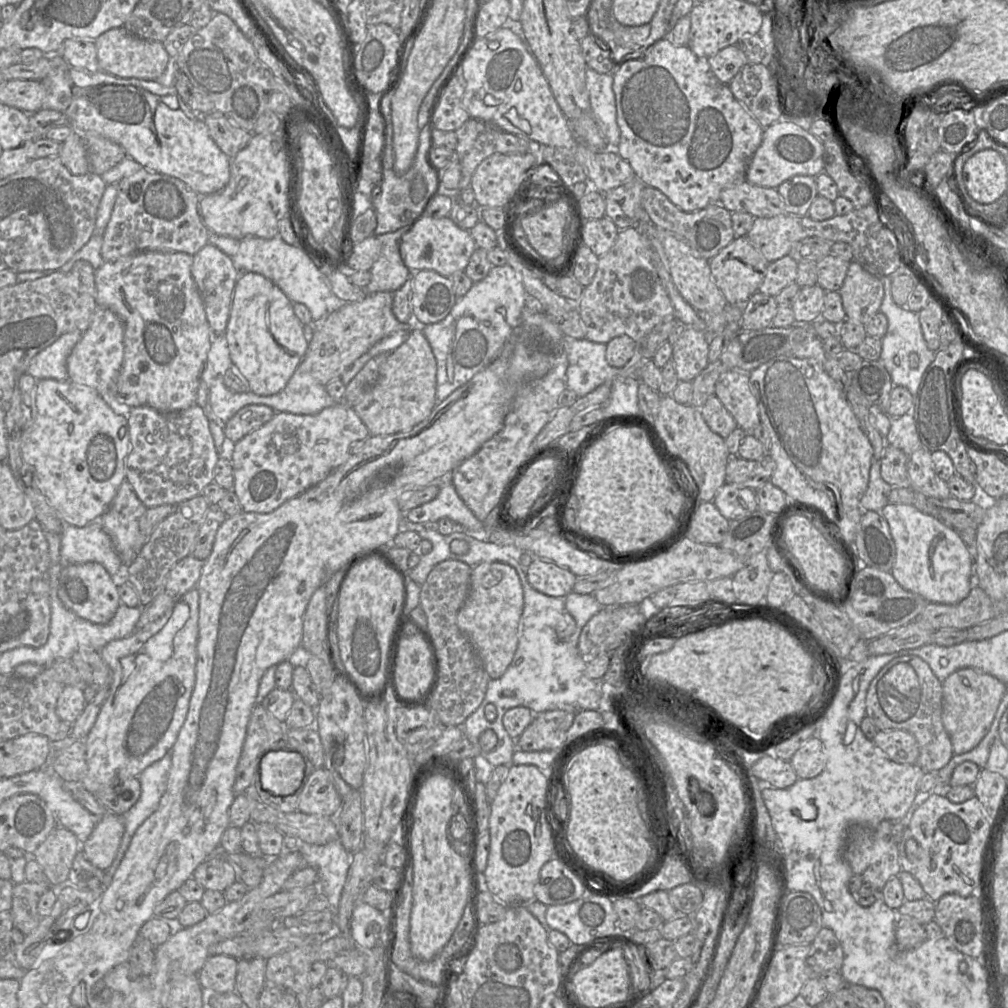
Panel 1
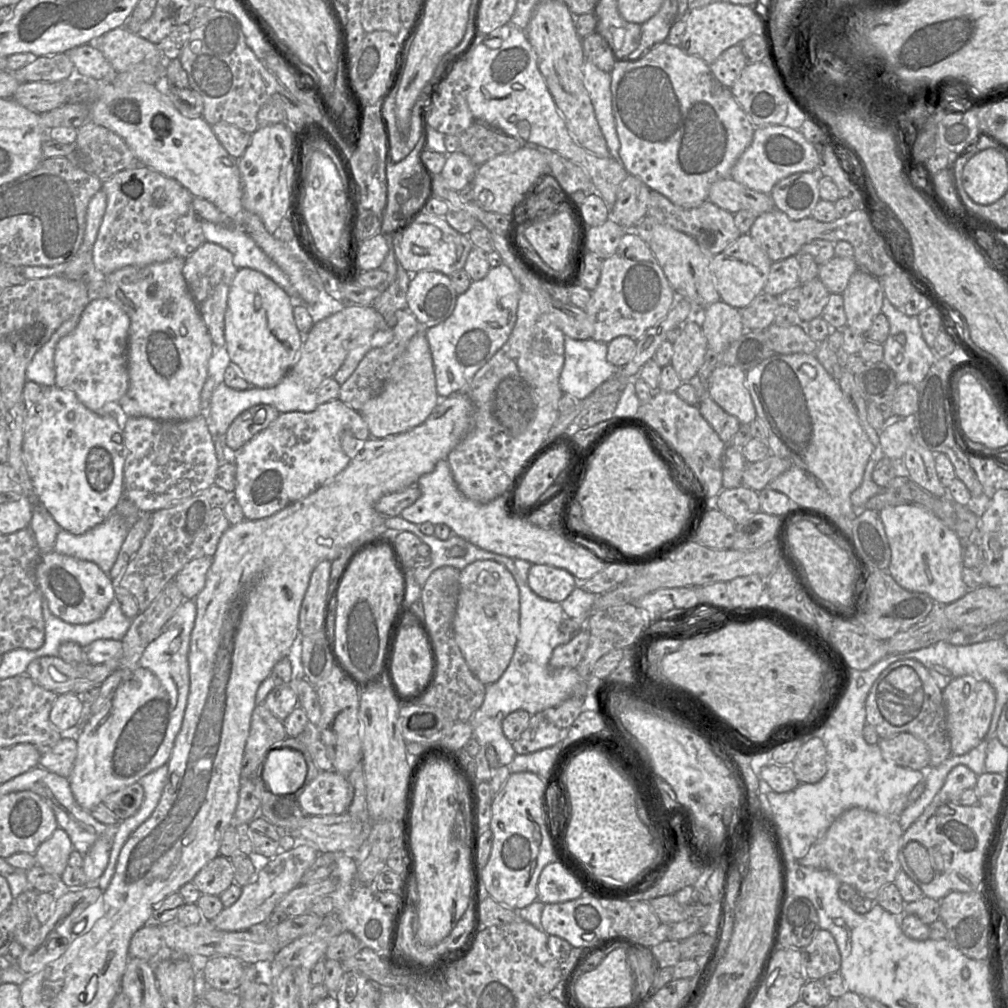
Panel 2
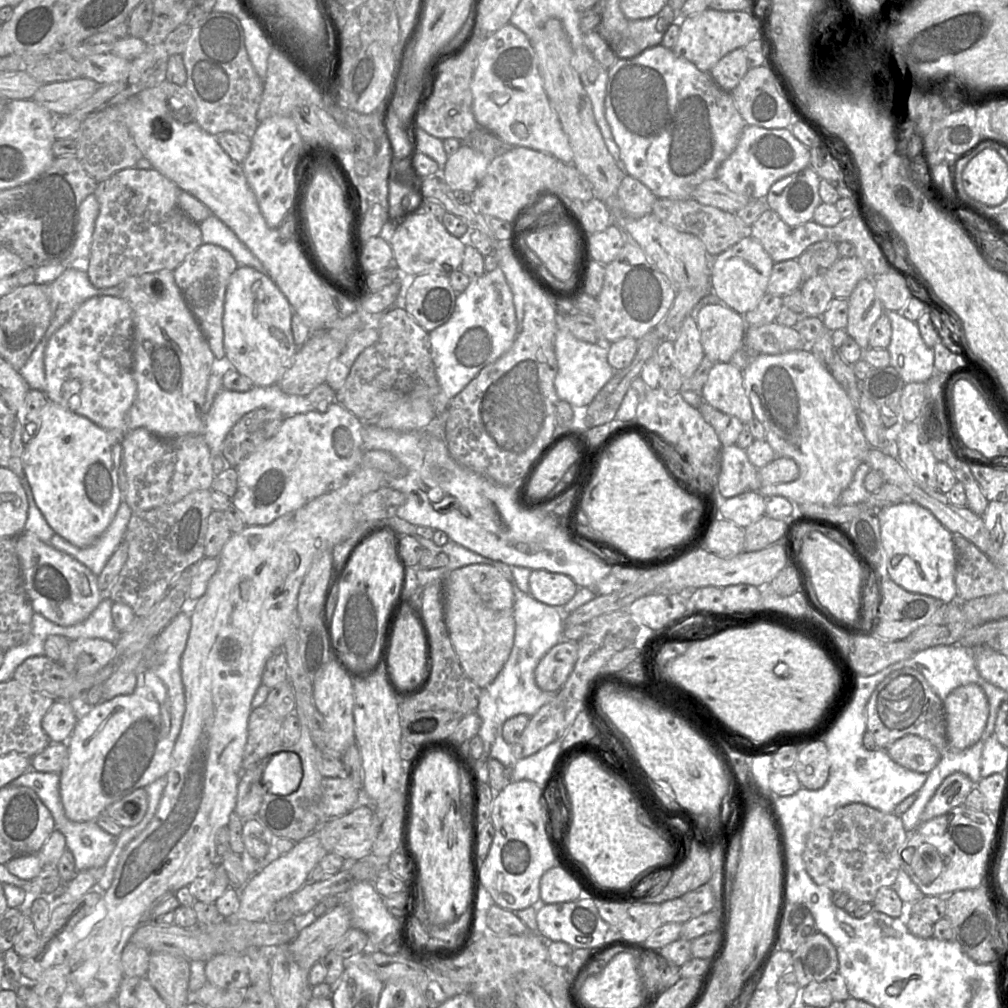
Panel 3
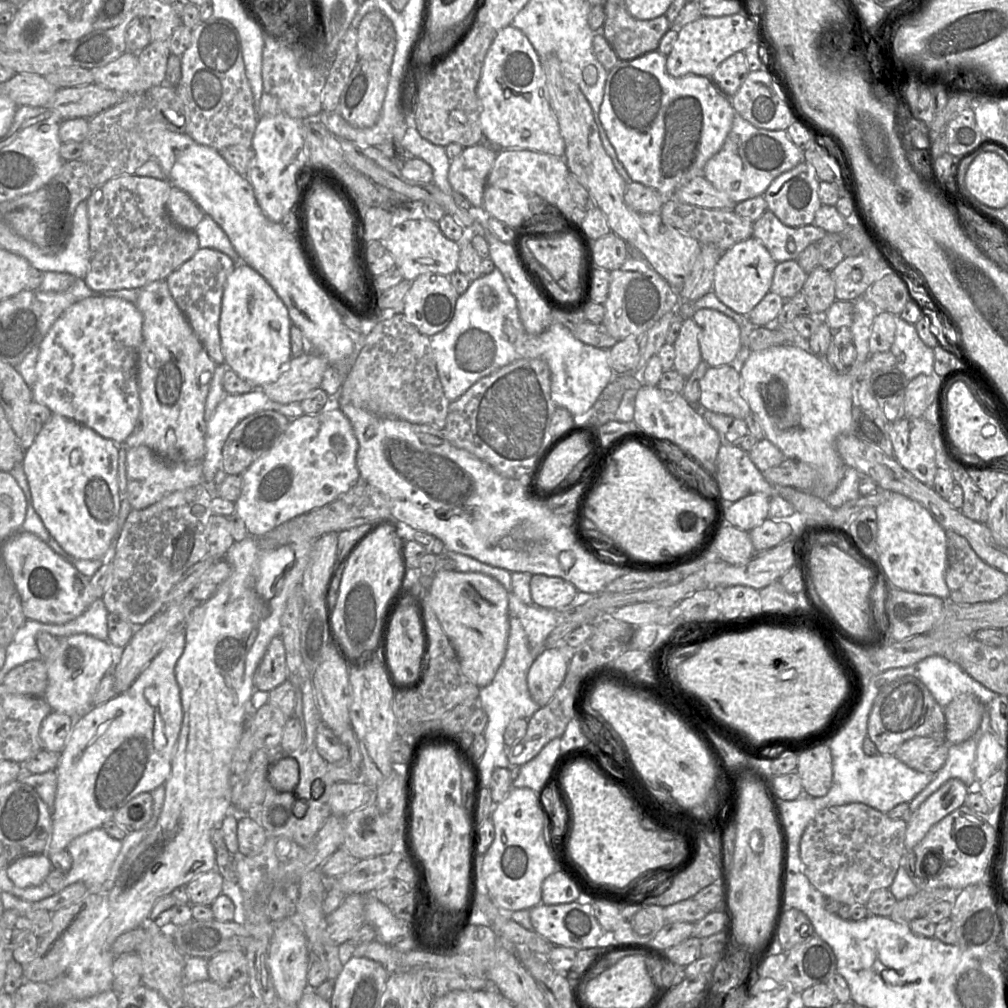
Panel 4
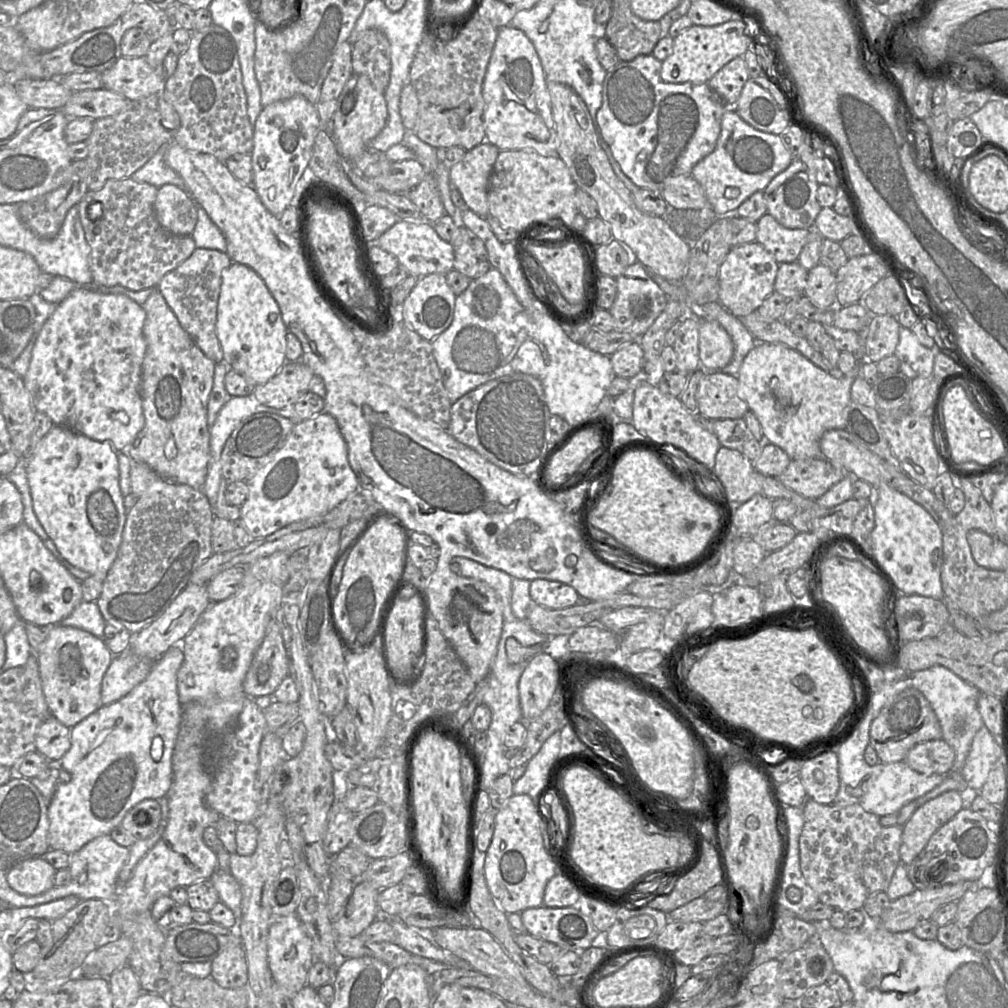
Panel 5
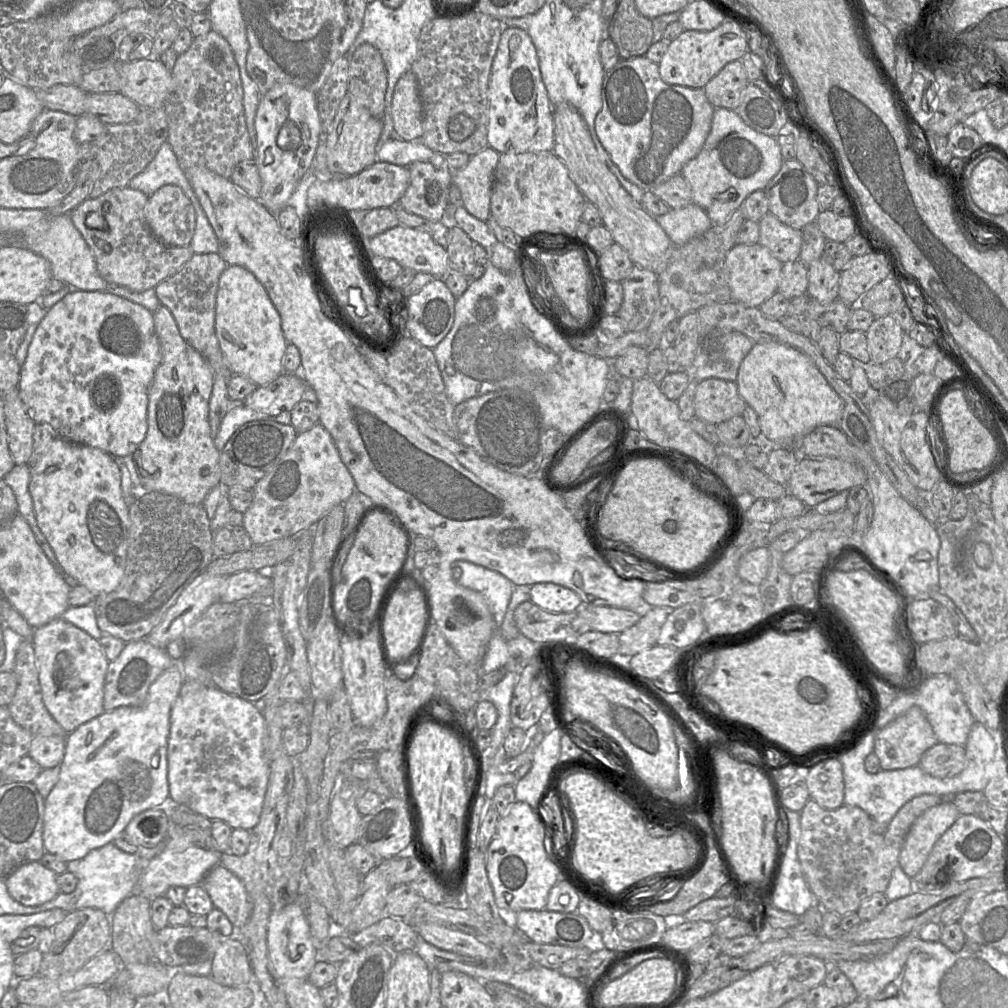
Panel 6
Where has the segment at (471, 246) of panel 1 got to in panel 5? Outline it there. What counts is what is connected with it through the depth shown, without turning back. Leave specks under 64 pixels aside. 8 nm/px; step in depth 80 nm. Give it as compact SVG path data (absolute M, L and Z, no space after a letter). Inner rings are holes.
M425 218L398 220L378 239L369 242L369 244L375 244L393 255L399 266L403 267L410 276L421 278L430 274L446 275L453 269L454 250L452 244L442 240L436 233L433 224Z

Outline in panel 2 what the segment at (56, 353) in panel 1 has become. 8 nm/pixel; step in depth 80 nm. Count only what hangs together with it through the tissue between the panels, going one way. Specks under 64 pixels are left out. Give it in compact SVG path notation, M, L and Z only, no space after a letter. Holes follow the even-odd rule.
M53 333L51 338L34 354L26 368L26 380L40 386L55 385L54 353L62 337Z

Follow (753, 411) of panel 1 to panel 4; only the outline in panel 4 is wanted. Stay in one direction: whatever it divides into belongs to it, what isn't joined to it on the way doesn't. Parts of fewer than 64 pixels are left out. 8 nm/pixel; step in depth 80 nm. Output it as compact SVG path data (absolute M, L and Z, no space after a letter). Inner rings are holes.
M738 364L707 369L700 381L699 407L742 420L751 413L742 397Z

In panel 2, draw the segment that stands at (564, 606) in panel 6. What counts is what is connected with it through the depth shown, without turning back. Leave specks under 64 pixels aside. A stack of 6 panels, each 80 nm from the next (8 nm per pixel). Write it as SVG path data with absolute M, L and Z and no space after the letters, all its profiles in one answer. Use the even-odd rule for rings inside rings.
M532 564L527 582L532 591L541 598L560 603L579 584L574 575L566 569L547 564Z

